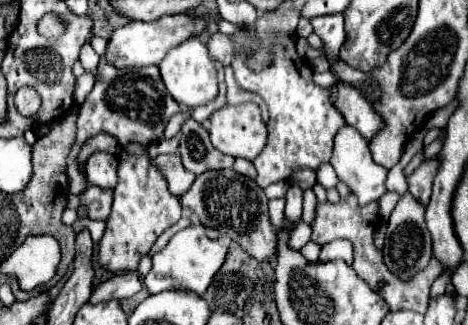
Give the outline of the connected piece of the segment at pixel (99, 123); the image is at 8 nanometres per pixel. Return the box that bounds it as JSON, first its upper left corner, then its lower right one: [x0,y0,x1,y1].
[68,60,178,194]

